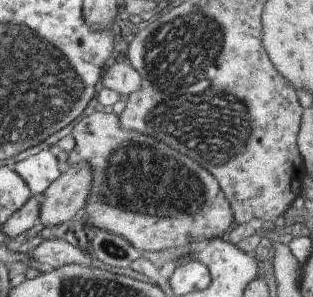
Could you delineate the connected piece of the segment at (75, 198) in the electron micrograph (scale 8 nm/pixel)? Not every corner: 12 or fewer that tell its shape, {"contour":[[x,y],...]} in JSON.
{"contour":[[85,162],[62,168],[42,194],[38,222],[72,218],[93,185]]}

